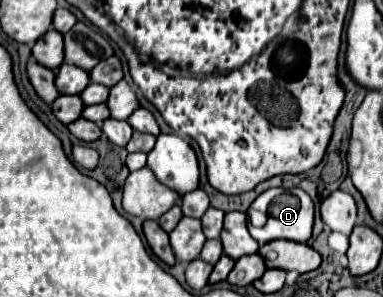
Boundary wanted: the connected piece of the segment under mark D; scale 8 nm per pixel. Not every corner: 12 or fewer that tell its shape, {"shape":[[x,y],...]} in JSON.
{"shape":[[270,188],[252,206],[268,214],[250,226],[262,246],[270,240],[308,242],[314,200],[302,188]]}

